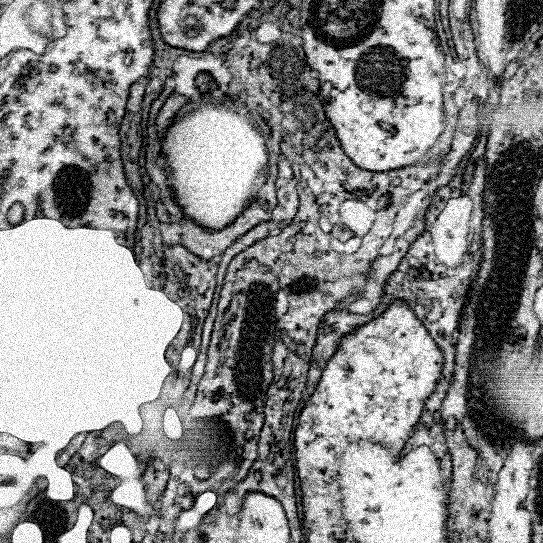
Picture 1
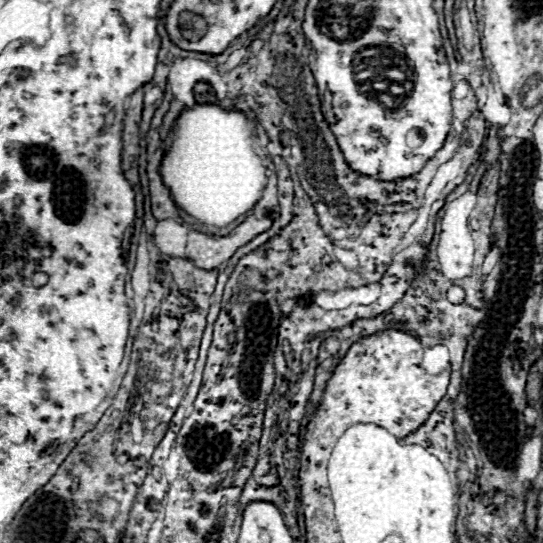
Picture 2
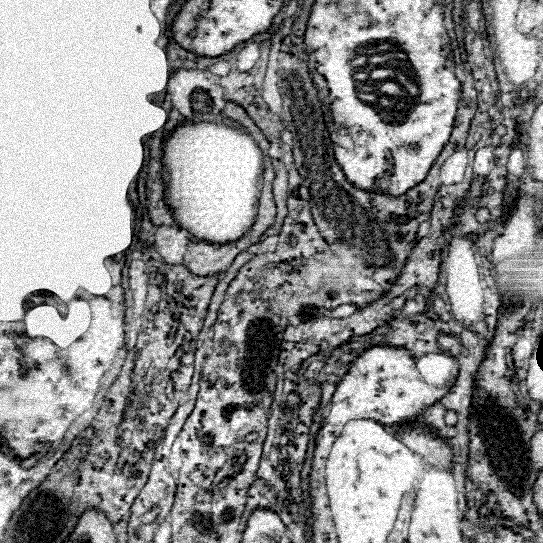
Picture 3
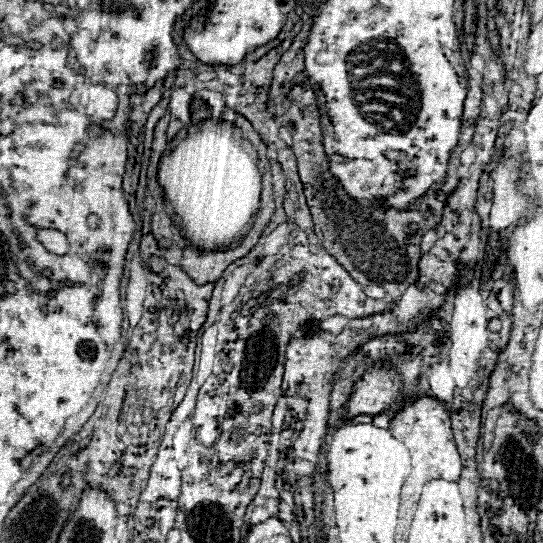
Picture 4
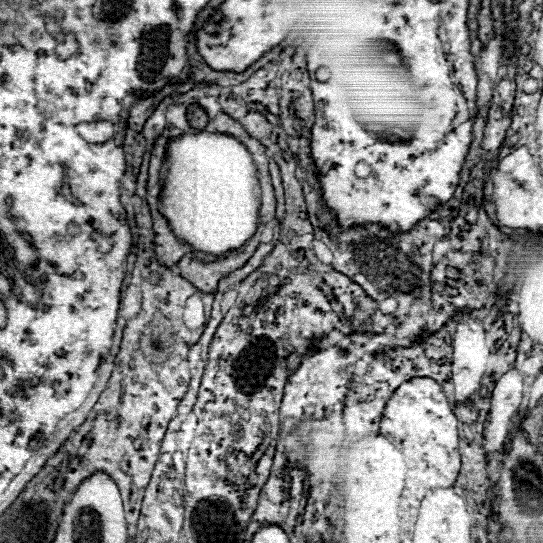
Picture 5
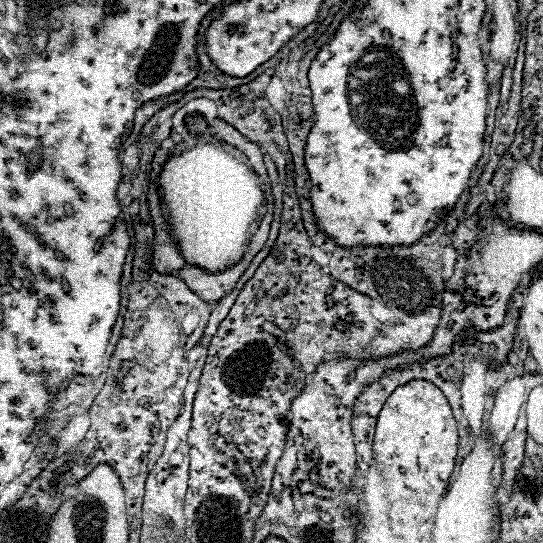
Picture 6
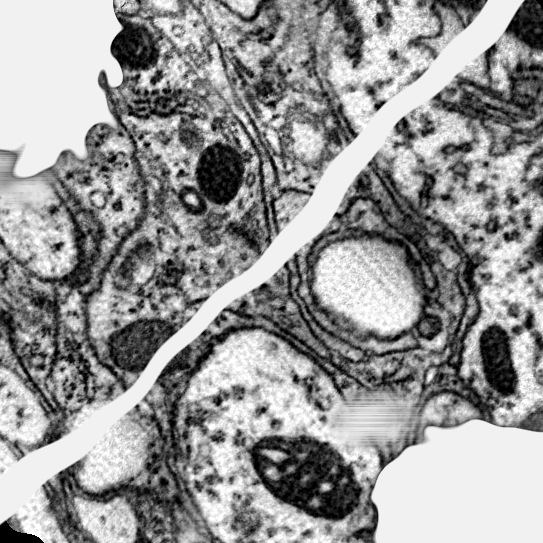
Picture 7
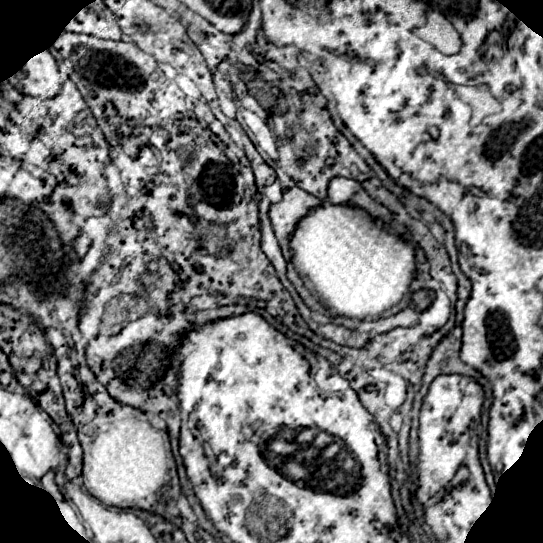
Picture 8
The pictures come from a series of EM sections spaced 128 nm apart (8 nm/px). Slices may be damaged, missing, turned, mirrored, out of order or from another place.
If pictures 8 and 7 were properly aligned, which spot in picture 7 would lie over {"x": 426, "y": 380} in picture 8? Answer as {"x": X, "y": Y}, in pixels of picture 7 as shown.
{"x": 418, "y": 399}

